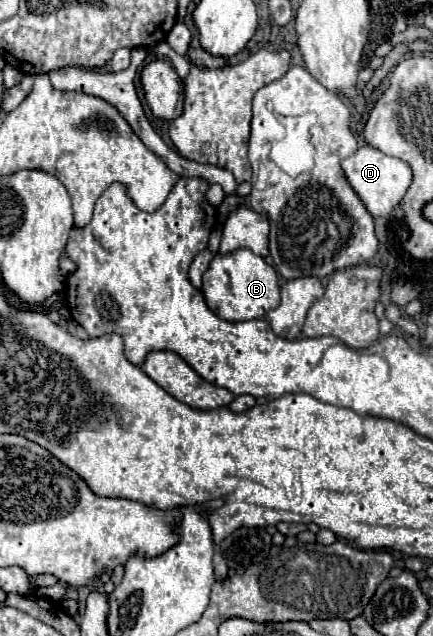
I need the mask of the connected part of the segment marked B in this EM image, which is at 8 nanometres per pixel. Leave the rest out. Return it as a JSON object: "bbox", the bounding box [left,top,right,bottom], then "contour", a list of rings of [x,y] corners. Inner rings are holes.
{"bbox":[201,249,279,323],"contour":[[[239,249],[231,255],[215,255],[203,275],[201,291],[209,309],[229,323],[265,319],[267,313],[279,305],[279,279],[275,269],[249,249]]]}

